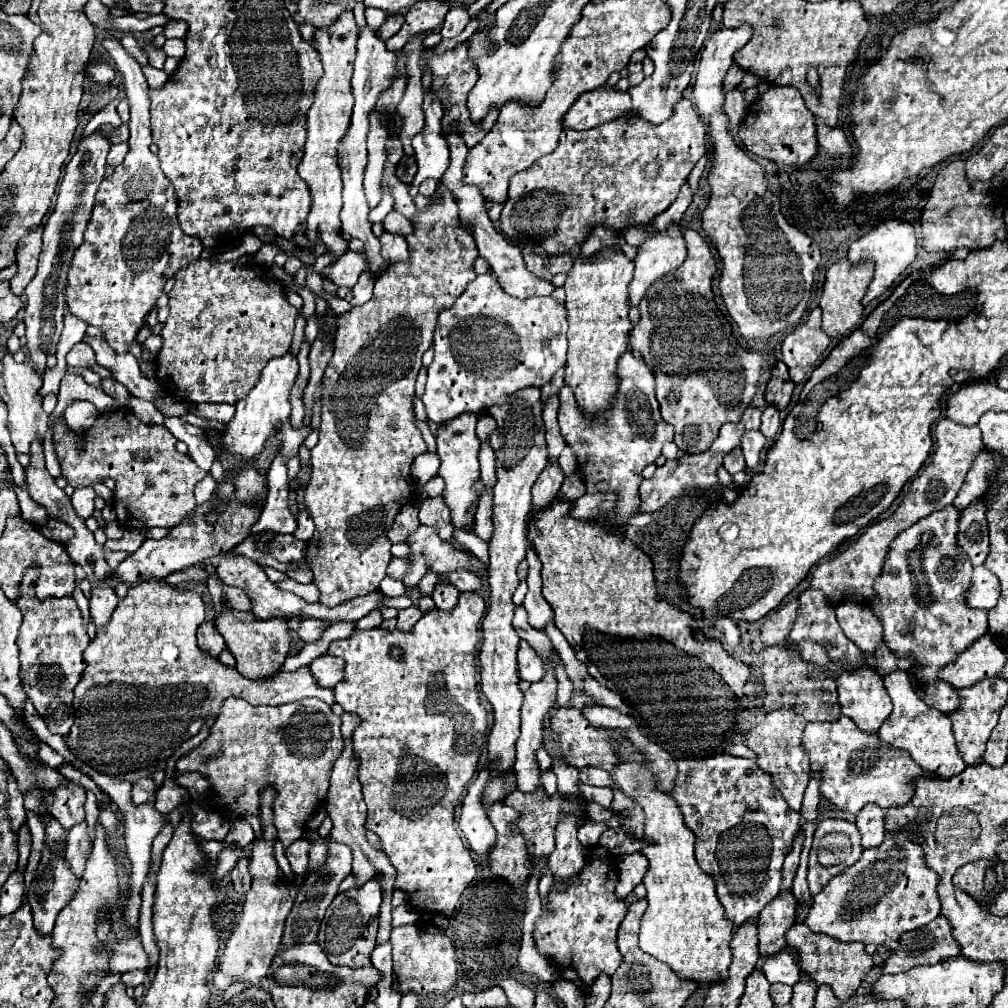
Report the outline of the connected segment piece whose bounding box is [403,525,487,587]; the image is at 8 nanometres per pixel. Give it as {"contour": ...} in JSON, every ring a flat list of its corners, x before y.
{"contour":[[419,525,419,529,413,531,405,543,409,545,409,555,407,555,409,569,403,577,405,587,415,587,421,581,421,577,427,575,429,571,441,575,445,571,461,567,469,571,487,573,487,569,477,557,465,551,457,551,451,543,445,543,433,527]]}

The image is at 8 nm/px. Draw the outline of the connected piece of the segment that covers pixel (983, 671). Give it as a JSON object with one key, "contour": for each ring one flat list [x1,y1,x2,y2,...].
{"contour":[[987,633,979,637,967,651,963,651,957,661,949,663,941,669,939,679,953,685,955,689,961,689,969,683,995,677,999,673,1001,665,1005,665,1005,651,997,647,993,637]]}

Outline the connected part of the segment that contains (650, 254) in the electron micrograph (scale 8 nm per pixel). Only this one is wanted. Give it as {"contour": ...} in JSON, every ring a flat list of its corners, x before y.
{"contour":[[649,219,645,223,637,223,637,225,647,229,649,237,641,245,637,245,637,255,633,259,635,275,633,275,633,281,629,285,629,307,637,307,639,301,643,299,645,291,651,287,651,283,657,281,661,275,665,275,667,271,677,269,685,261,685,257,687,257,685,239,683,239,683,233,679,229,679,223,671,223,665,231,653,231,653,219]]}

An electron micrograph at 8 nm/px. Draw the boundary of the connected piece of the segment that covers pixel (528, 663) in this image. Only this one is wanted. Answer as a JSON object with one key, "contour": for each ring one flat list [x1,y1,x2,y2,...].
{"contour":[[521,641,517,659,519,659,521,679,525,679,525,681,529,681,529,683,541,681,541,673,545,673,545,665,541,665,539,655,529,647,527,641]]}

